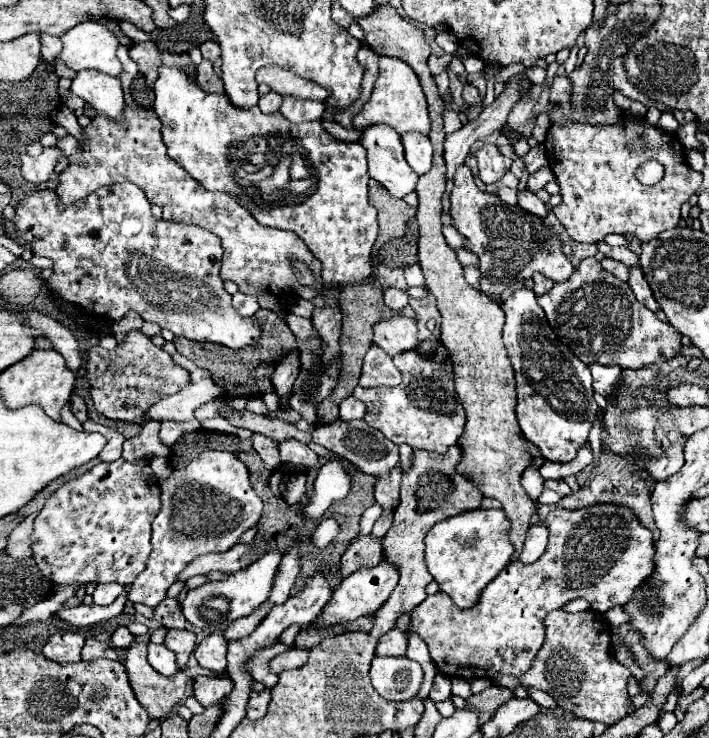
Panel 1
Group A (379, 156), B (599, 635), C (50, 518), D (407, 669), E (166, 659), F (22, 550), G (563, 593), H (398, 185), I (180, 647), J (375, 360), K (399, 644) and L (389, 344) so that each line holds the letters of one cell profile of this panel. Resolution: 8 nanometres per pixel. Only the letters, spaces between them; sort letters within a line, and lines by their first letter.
A H
B
C
D
E
F
G
I
J
K
L

